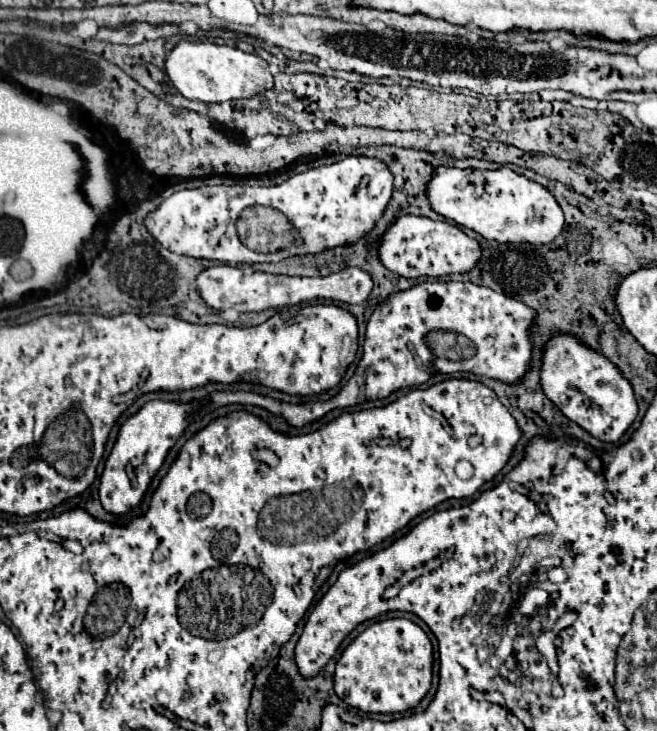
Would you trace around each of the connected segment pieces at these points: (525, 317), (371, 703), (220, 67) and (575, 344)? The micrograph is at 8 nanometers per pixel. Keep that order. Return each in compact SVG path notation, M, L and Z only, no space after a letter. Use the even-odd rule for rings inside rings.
M430 281L408 289L406 293L390 295L382 305L378 305L366 327L364 355L358 363L356 375L340 389L340 393L328 401L290 405L256 393L214 393L214 405L256 405L270 411L276 417L286 419L294 427L308 425L310 421L322 419L332 409L354 407L360 403L360 389L366 401L376 401L392 395L398 389L416 387L426 383L434 373L474 373L488 379L498 379L506 385L516 385L524 379L524 373L532 363L532 325L536 325L538 313L514 297L506 297L492 289L482 289L472 282ZM444 287L444 289L438 289ZM458 295L458 297L456 297ZM450 329L466 335L476 343L476 355L452 363L448 359L435 359L426 345L424 337L430 331Z
M386 619L362 631L336 663L334 691L350 707L366 713L404 713L414 709L432 685L432 643L416 623Z
M180 41L166 57L166 73L186 99L196 99L202 103L248 99L274 87L268 63L262 57L216 43Z
M552 337L546 345L542 359L542 389L546 397L560 407L560 411L578 421L578 425L592 437L604 443L616 443L638 415L638 405L630 383L618 373L616 365L610 365L606 357L586 349L576 337Z

